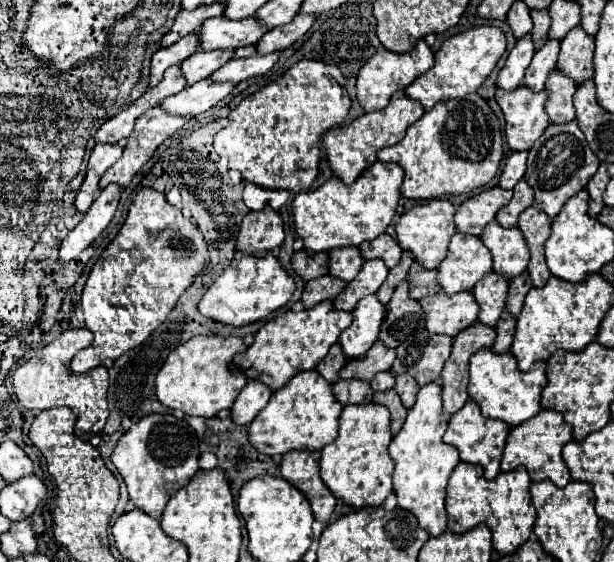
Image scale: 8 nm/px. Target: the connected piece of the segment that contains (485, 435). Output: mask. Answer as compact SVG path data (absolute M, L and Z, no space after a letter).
M469 400L459 412L455 412L451 418L449 418L449 426L447 426L447 432L443 436L443 440L447 444L453 444L457 450L459 450L459 456L463 462L469 462L469 464L479 464L483 466L485 470L485 478L491 480L493 476L497 476L501 472L499 464L501 464L501 454L503 454L503 444L505 444L505 438L509 434L509 424L501 422L501 420L489 420L489 418L483 418L481 412L479 412L479 406L475 400Z

